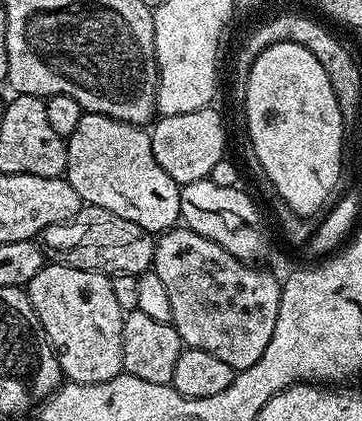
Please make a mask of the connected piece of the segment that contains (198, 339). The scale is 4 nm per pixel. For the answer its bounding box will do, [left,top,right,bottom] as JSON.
[151,225,281,373]

